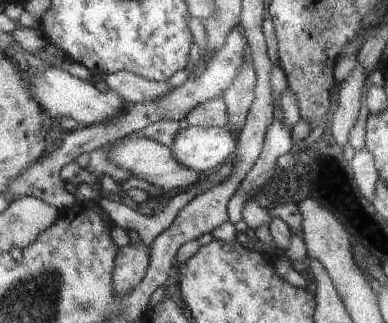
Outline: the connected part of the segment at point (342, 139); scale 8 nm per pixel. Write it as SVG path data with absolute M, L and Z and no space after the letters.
M357 61L356 66L352 69L352 73L350 73L350 76L344 81L342 88L339 90L336 109L334 109L334 113L331 113L330 134L339 148L344 150L346 154L349 151L346 136L348 131L352 129L358 116L360 100L363 97L364 81L365 73L361 64Z

